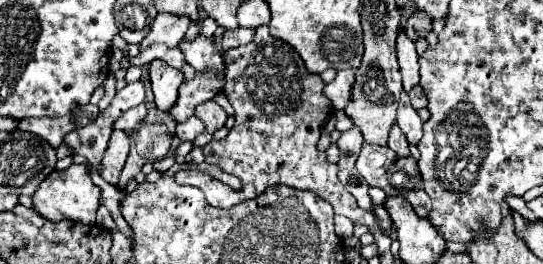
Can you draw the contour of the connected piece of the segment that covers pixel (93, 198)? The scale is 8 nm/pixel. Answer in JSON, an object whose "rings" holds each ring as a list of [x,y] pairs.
{"rings":[[[75,163],[63,171],[57,171],[57,169],[51,171],[51,175],[47,175],[37,187],[37,191],[33,193],[33,209],[41,217],[53,223],[59,223],[63,219],[71,219],[79,223],[95,223],[95,211],[99,203],[101,203],[101,191],[99,187],[93,185],[87,167],[75,165]]]}

